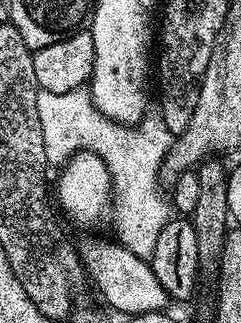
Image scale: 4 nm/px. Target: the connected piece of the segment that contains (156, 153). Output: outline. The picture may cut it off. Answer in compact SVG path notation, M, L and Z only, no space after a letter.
M78 88L68 93L49 93L40 89L36 97L37 117L40 118L41 133L44 135L45 155L47 162L54 165L65 164L71 156L84 151L90 151L100 157L109 171L112 190L112 219L114 215L114 231L117 242L127 247L136 257L150 260L156 249L156 237L160 237L160 229L170 222L172 207L162 194L163 188L158 182L158 171L168 149L175 140L175 136L168 129L161 114L148 113L143 116L141 122L135 125L127 125L115 122L114 119L99 113L89 92L85 88Z

